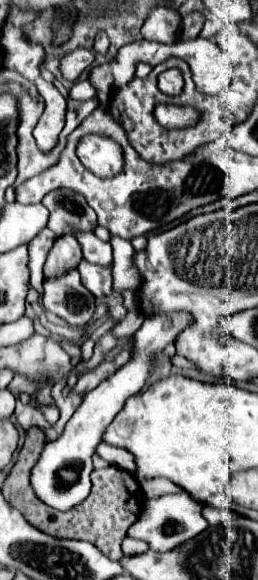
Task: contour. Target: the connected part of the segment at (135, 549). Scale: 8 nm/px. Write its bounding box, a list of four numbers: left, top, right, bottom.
[123,537,149,555]

